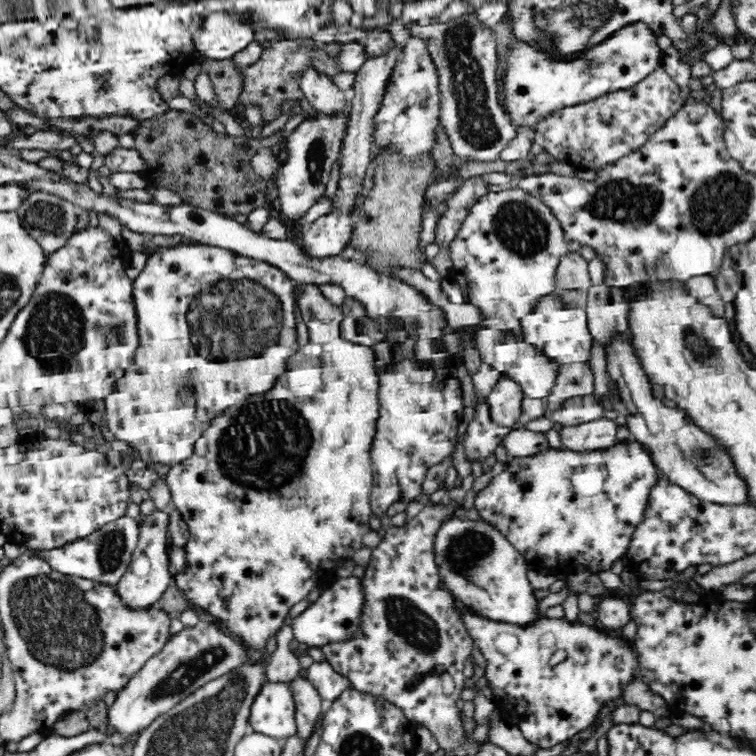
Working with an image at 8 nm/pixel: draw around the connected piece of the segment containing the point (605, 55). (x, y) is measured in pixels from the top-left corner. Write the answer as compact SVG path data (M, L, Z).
M634 22L612 34L607 41L585 50L584 56L574 62L553 62L540 50L540 44L514 43L505 74L506 103L514 126L534 127L550 110L600 98L605 94L626 90L644 80L661 66L662 49L652 27L644 22Z

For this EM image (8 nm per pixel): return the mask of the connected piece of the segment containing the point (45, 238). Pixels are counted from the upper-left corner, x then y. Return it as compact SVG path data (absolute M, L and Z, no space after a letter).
M30 191L17 210L17 215L20 217L22 226L41 244L49 257L53 252L60 250L76 232L78 215L81 211L77 205L59 196L44 191Z

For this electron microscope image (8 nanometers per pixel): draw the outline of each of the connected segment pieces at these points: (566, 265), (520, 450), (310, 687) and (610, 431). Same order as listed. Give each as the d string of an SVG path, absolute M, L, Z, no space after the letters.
M569 252L563 256L557 267L554 292L559 295L566 290L576 290L582 292L584 298L584 292L592 286L594 285L589 276L589 262L580 255L580 252Z
M511 429L502 440L510 457L527 457L551 448L544 433L535 433L521 429Z
M296 676L286 682L295 704L297 732L307 739L321 710L321 696L317 688L304 677Z
M613 416L559 430L561 447L574 452L594 452L616 445L618 425Z

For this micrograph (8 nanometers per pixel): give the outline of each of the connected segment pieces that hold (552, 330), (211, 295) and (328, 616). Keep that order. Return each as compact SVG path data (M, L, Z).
M557 295L538 298L532 310L520 318L521 340L536 346L542 353L562 365L588 360L593 336L584 310L559 305Z
M178 242L178 244L174 244L173 246L156 246L150 253L147 254L146 264L144 266L144 270L140 272L140 275L137 278L132 280L132 294L134 296L134 304L136 304L136 318L138 318L138 322L136 322L136 328L138 328L138 340L140 340L140 346L136 347L134 362L124 370L124 374L114 382L114 390L106 397L106 408L105 408L105 419L107 420L107 425L109 426L109 430L115 435L118 441L124 441L132 447L135 447L138 450L138 457L140 460L144 462L144 464L149 464L151 462L160 462L164 463L164 465L174 466L180 463L183 463L187 458L190 458L193 455L193 450L195 449L195 442L204 434L204 431L212 424L213 420L219 419L224 411L231 408L238 403L240 403L246 396L252 396L252 394L260 394L270 390L272 386L275 385L276 378L282 374L287 369L288 359L297 351L299 344L297 343L296 338L296 319L294 315L295 308L295 297L293 296L293 288L294 282L291 281L288 277L286 277L279 268L276 268L264 261L251 259L242 255L237 255L233 253L231 250L220 248L217 246L210 245L200 245L199 243L186 243L186 242Z
M357 577L338 578L325 592L320 600L310 603L310 606L292 619L293 638L309 647L323 647L334 640L344 640L356 630L356 622L360 617L364 593L360 589L360 580Z

